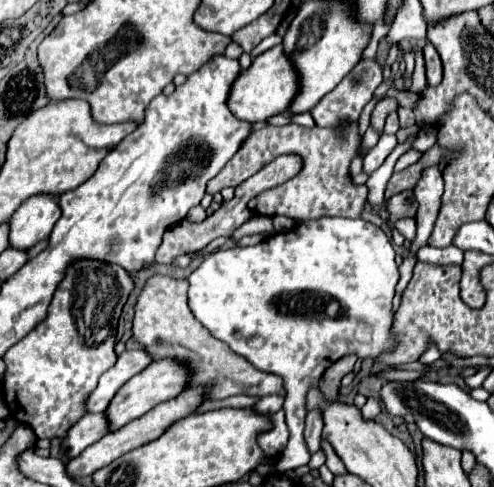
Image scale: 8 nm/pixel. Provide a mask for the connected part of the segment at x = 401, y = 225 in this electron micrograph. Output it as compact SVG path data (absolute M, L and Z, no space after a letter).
M402 218L396 222L396 230L406 238L406 240L412 240L416 236L416 222L414 218Z

